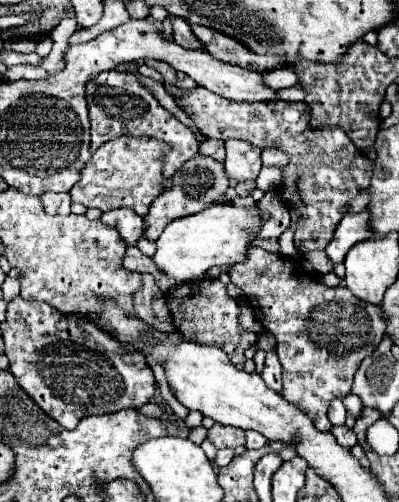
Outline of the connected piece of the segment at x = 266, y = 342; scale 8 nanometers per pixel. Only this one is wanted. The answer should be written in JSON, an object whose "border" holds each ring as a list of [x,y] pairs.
{"border":[[[265,331],[259,335],[259,339],[256,342],[257,349],[262,349],[263,351],[267,352],[270,350],[275,350],[276,348],[276,340],[274,336]]]}

